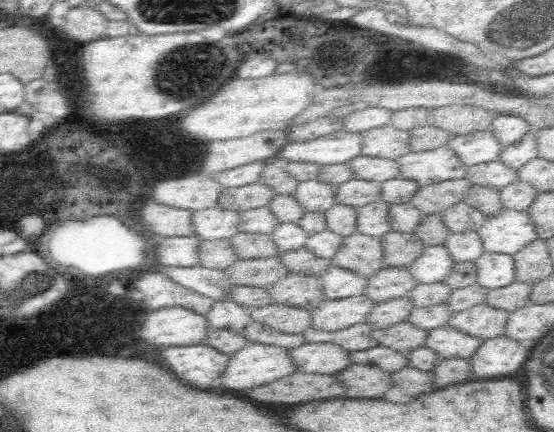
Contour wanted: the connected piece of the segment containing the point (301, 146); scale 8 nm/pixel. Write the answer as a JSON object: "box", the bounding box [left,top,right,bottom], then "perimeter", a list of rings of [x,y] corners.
{"box":[277,131,361,165],"perimeter":[[[337,131],[327,137],[303,141],[303,143],[287,143],[277,157],[287,161],[301,161],[314,165],[349,164],[353,157],[361,155],[361,135]]]}

